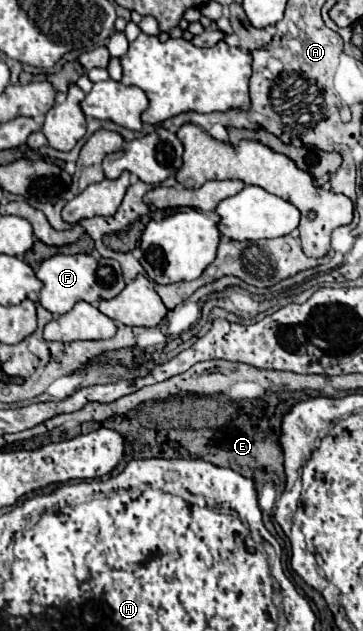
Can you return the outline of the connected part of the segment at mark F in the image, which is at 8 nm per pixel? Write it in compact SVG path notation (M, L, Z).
M84 253L82 255L54 255L42 261L36 275L44 283L44 287L40 289L40 305L48 309L52 315L68 313L78 301L96 305L104 299L118 297L126 287L120 265L112 261L110 267L104 267L92 255L84 255Z

